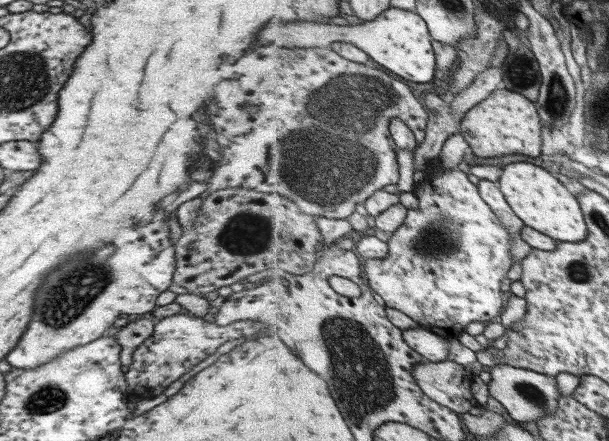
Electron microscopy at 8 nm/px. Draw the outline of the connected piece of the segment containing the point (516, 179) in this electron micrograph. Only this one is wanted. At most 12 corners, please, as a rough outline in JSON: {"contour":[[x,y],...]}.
{"contour":[[511,163],[501,189],[527,226],[583,242],[577,197],[547,169]]}

